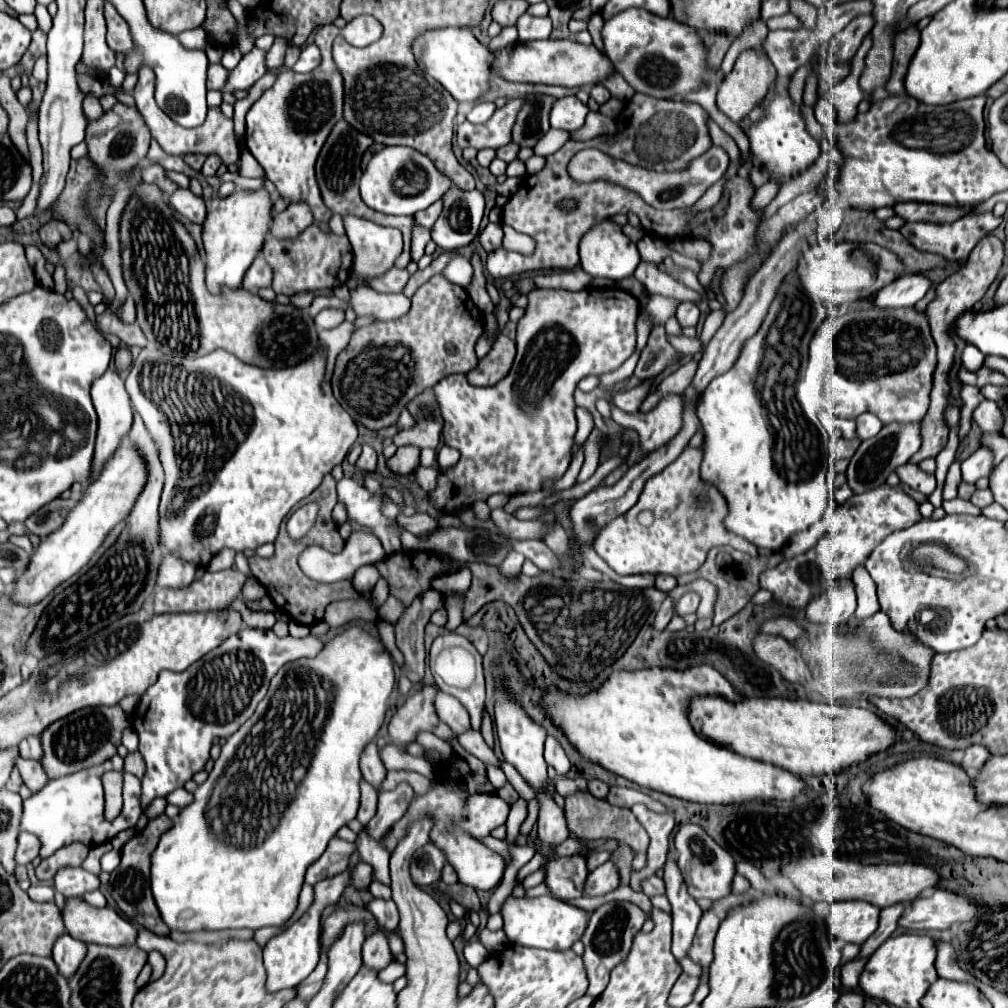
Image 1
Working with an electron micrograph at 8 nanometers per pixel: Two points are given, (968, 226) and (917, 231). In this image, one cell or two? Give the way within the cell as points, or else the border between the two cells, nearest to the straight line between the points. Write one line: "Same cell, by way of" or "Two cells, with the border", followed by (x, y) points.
Same cell, by way of (965, 235)

